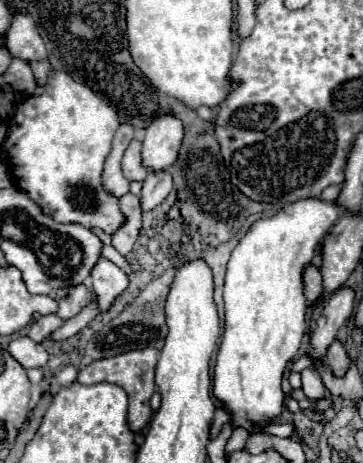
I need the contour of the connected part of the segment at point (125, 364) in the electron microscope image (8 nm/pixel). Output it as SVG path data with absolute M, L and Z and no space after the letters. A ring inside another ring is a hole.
M144 347L144 349L136 349L136 351L128 351L110 359L98 359L94 363L90 363L88 367L84 367L78 373L78 383L82 385L94 385L94 383L114 383L120 385L126 393L128 393L128 423L132 431L140 431L148 425L150 417L152 417L152 409L150 409L150 397L154 393L154 369L156 369L156 359L158 359L158 351L152 347Z

